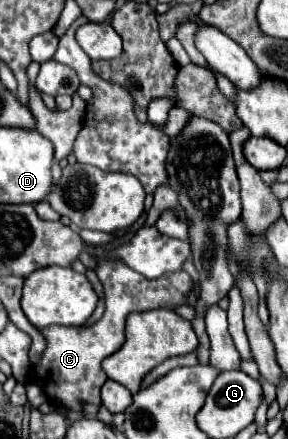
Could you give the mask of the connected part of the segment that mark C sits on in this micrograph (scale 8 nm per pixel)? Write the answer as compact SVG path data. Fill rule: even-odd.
M97 261L97 277L103 283L105 289L105 303L107 309L103 317L89 327L45 327L41 329L41 335L47 341L45 351L39 357L37 363L37 375L43 381L43 393L49 397L49 401L55 401L53 405L65 407L75 413L83 413L83 403L101 405L99 389L107 381L107 375L101 369L101 361L115 353L123 341L125 341L125 317L131 311L147 311L157 307L173 307L185 303L185 293L191 289L193 281L189 273L171 273L161 279L145 279L133 269L127 269L125 263L119 261Z

